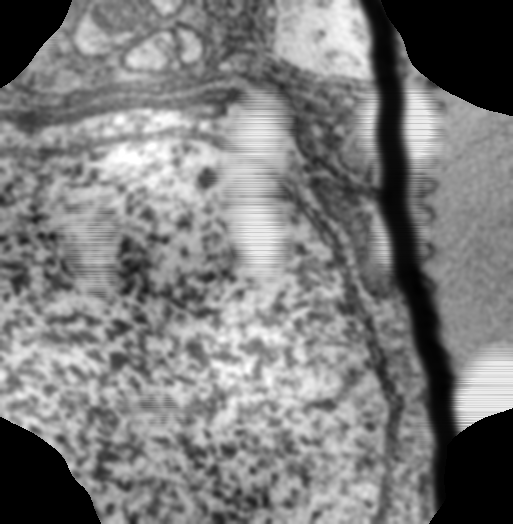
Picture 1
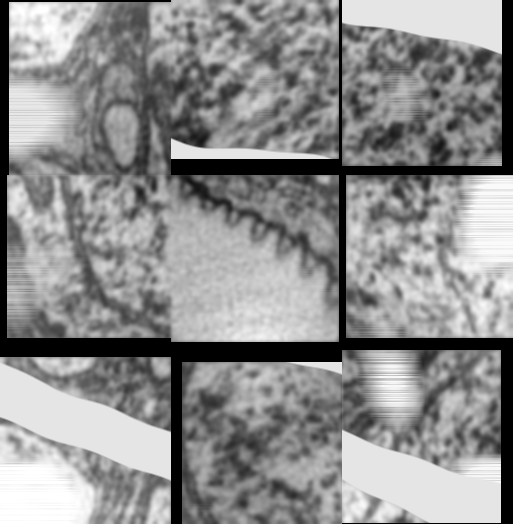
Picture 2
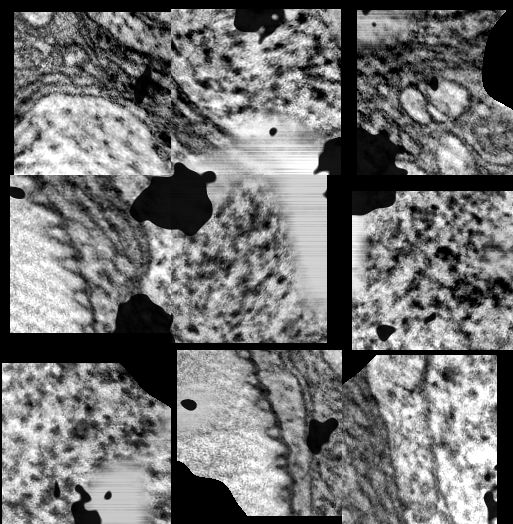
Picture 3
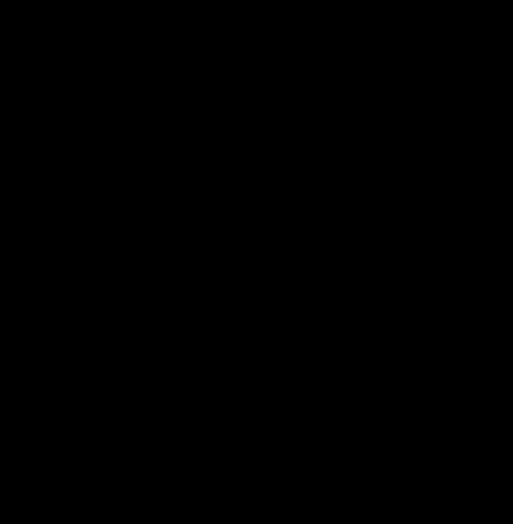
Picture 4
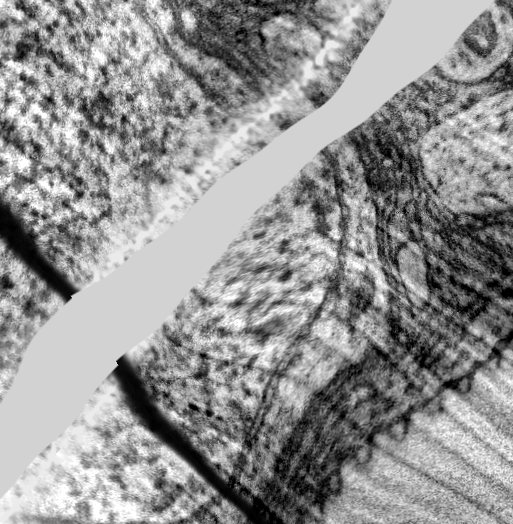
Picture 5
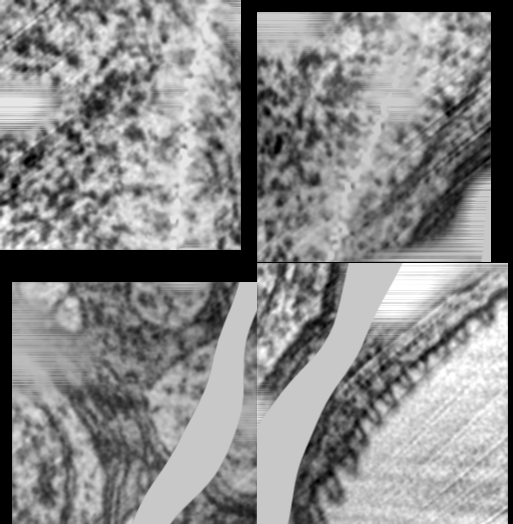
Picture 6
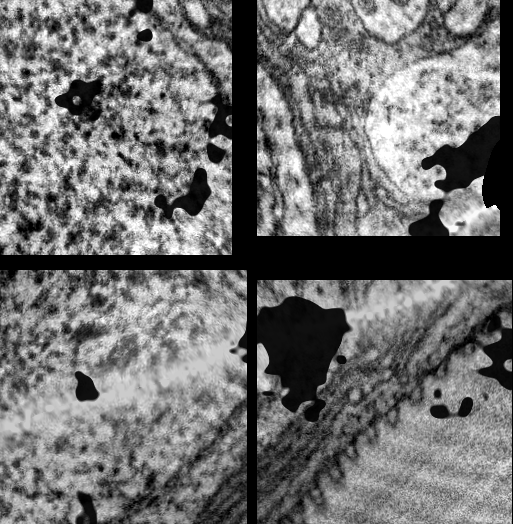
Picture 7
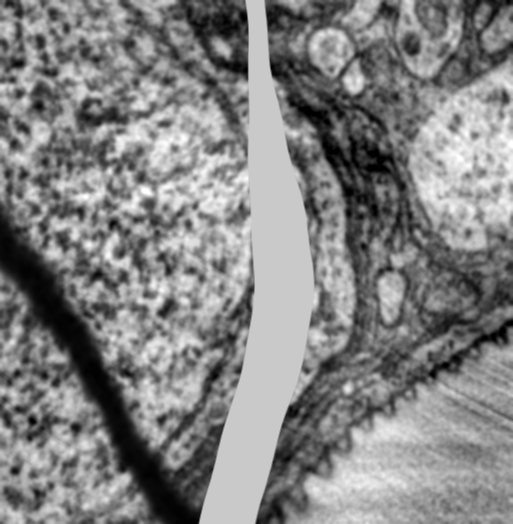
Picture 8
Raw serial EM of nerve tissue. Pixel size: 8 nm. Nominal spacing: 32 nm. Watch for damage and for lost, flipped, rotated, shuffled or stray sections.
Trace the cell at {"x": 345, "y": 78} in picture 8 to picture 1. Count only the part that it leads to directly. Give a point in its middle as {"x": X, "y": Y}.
{"x": 192, "y": 47}

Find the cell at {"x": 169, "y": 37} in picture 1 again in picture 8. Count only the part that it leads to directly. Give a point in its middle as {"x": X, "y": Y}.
{"x": 332, "y": 50}

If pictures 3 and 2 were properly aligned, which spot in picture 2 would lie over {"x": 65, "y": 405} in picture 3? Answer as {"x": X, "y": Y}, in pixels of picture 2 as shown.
{"x": 493, "y": 84}

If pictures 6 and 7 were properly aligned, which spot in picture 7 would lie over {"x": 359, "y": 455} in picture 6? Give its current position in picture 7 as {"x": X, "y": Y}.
{"x": 348, "y": 474}

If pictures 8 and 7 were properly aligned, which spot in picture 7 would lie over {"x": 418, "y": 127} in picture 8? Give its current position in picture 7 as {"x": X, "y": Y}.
{"x": 376, "y": 89}

